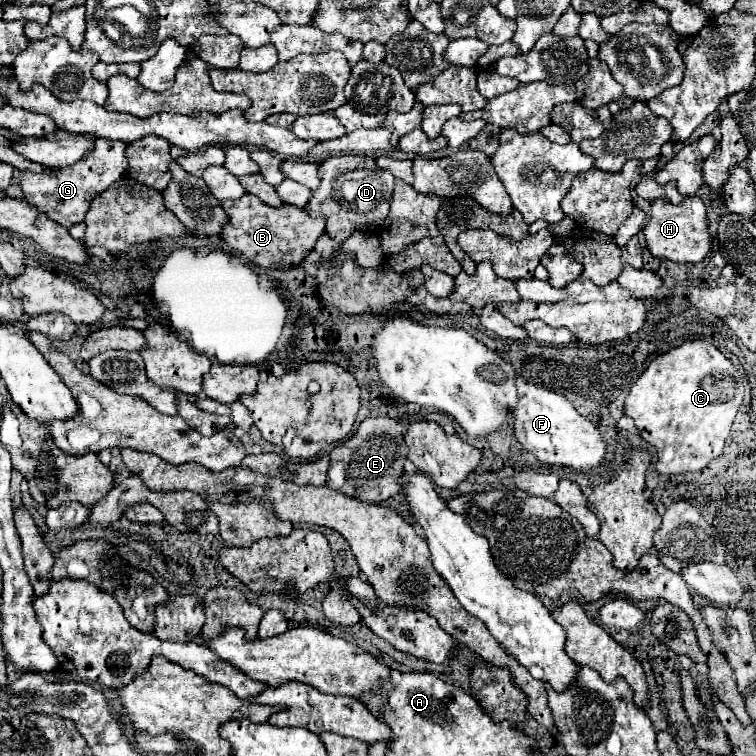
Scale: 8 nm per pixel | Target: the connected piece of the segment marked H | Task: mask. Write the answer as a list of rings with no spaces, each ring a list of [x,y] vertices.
[[[686,197],[680,205],[656,199],[650,203],[650,217],[644,227],[646,247],[654,257],[670,259],[676,263],[698,263],[712,251],[712,239],[706,225],[706,205],[700,197]]]

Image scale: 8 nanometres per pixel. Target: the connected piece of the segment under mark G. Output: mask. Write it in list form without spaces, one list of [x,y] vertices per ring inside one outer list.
[[[96,139],[94,151],[70,167],[62,167],[52,173],[22,171],[20,187],[24,191],[26,201],[30,205],[34,205],[38,211],[46,213],[52,221],[56,221],[68,229],[76,223],[82,223],[84,215],[90,207],[90,201],[96,199],[104,189],[108,189],[108,185],[112,185],[116,179],[120,179],[126,173],[128,161],[126,161],[124,149],[126,149],[124,141]]]

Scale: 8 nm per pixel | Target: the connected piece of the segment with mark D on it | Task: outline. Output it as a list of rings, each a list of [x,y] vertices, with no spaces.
[[[370,155],[330,157],[320,163],[320,187],[312,191],[306,211],[312,217],[326,217],[326,231],[336,243],[342,243],[356,229],[374,231],[384,223],[390,211],[394,181],[392,173],[382,171]]]

